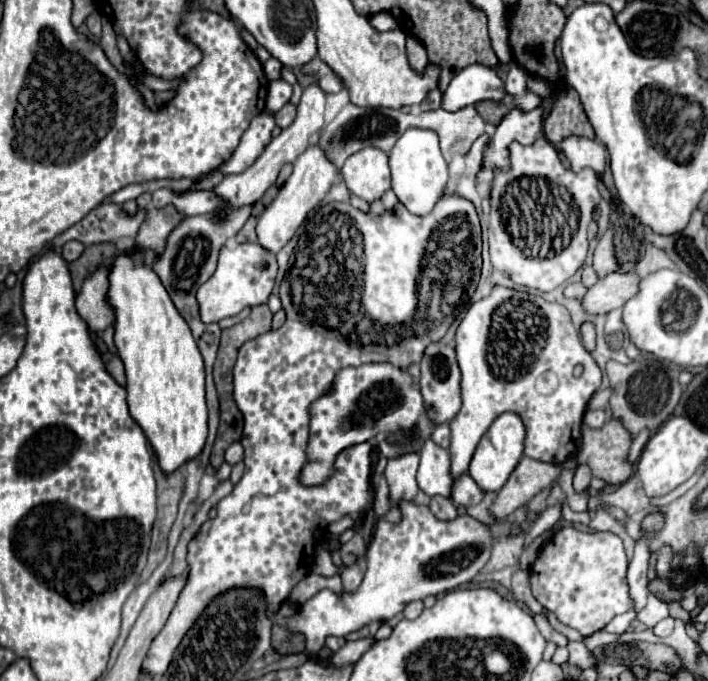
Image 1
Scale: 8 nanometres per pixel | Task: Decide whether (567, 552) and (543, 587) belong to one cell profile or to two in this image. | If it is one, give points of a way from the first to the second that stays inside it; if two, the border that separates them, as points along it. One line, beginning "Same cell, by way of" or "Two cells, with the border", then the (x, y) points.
Same cell, by way of (559, 573)

